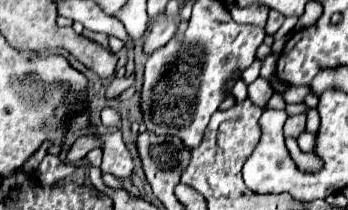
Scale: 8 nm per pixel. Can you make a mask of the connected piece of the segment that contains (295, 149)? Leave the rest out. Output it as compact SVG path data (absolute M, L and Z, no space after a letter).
M291 137L285 139L285 144L290 155L298 168L305 172L316 172L324 166L323 161L314 153L303 153L296 142Z

